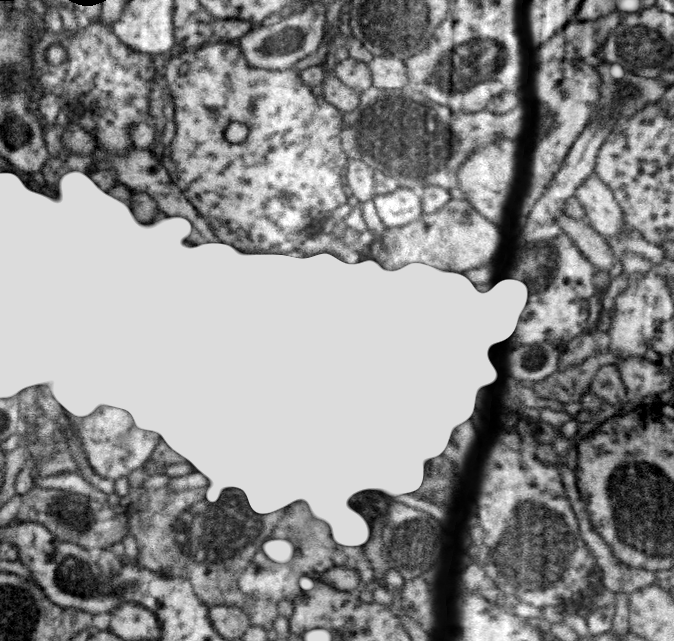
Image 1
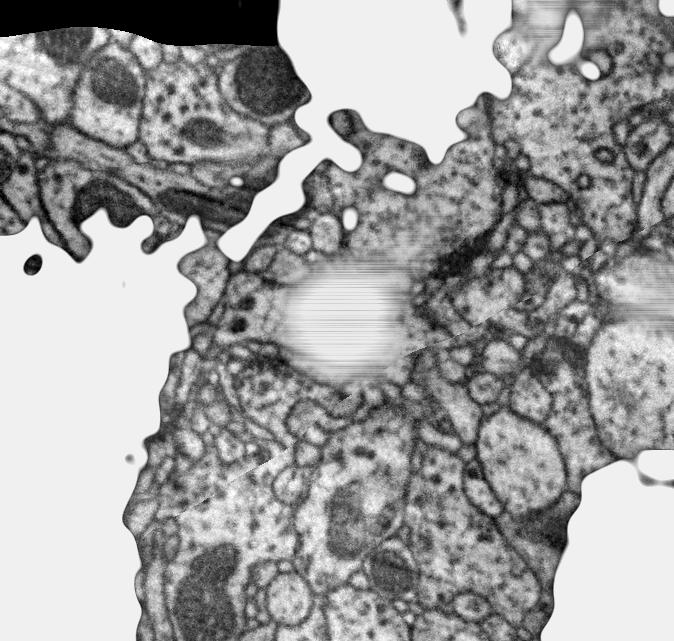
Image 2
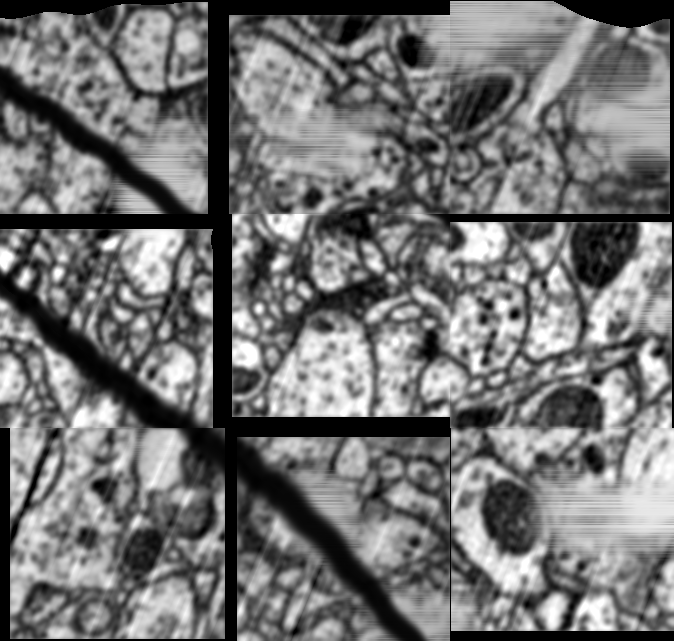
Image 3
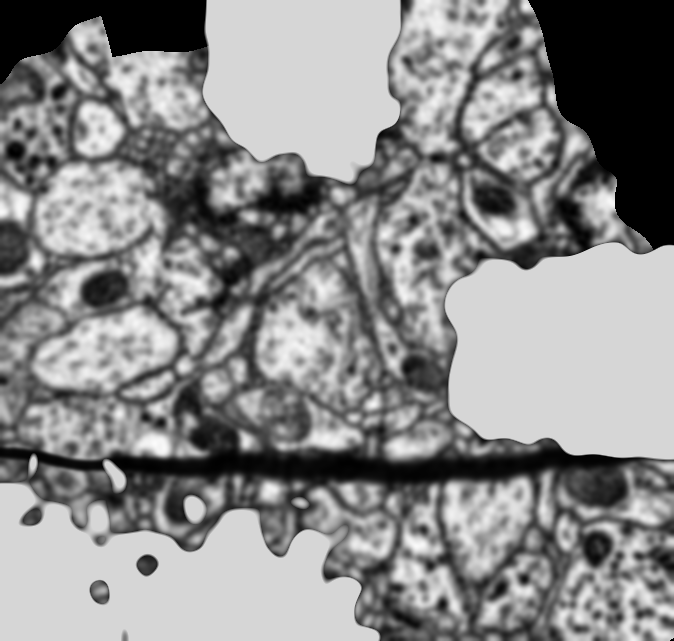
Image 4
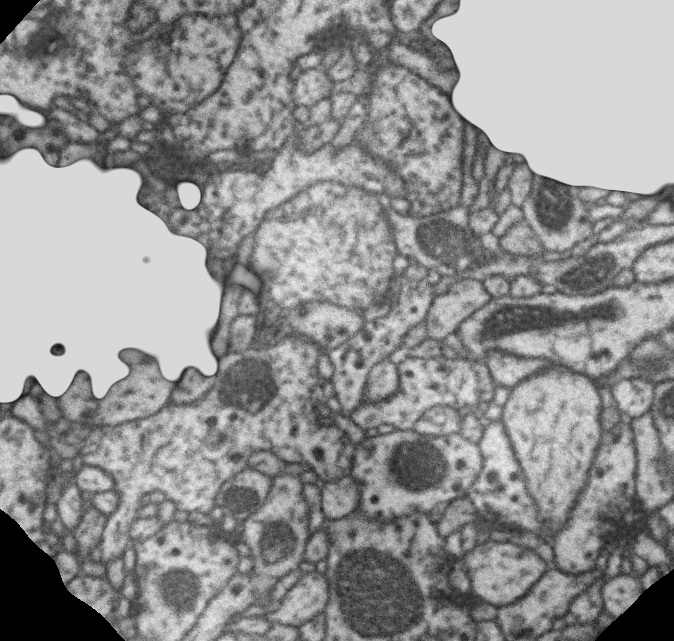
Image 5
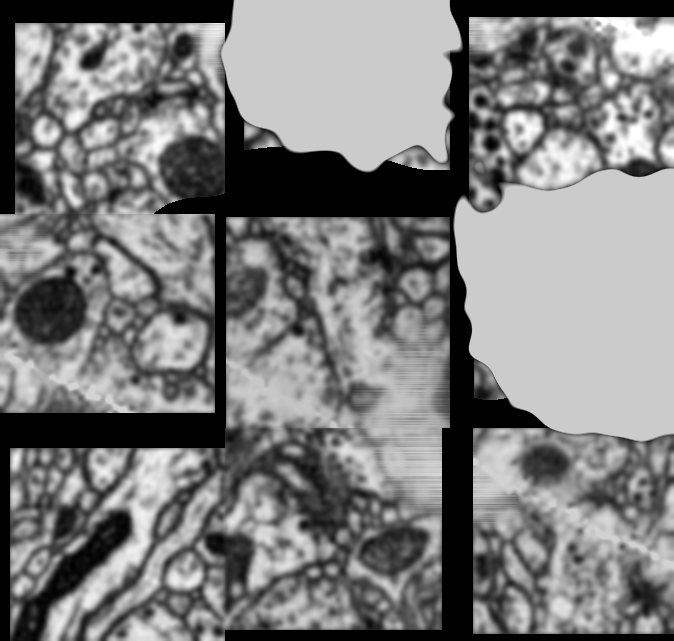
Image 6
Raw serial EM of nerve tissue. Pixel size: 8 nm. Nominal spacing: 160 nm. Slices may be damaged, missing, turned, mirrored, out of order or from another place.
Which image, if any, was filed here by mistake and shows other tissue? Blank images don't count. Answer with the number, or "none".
none

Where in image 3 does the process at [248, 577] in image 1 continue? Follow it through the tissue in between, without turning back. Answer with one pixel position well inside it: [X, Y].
[68, 541]

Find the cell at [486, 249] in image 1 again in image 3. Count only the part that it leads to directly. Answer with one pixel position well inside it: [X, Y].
[382, 541]

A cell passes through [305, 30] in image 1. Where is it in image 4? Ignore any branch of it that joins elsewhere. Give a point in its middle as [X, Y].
[494, 207]

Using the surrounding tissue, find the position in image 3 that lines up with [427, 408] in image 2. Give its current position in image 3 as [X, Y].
[328, 609]

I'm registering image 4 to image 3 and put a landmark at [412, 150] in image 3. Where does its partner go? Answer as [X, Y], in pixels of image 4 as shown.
[506, 624]

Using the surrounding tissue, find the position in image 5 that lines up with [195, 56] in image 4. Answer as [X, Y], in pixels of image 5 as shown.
[125, 27]

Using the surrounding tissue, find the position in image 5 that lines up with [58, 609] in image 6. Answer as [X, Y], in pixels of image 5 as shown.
[519, 337]

